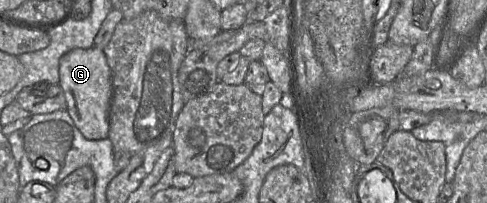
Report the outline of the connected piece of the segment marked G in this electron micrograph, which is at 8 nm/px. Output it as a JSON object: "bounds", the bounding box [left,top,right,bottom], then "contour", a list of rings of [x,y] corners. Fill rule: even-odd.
{"bounds":[59,48,112,140],"contour":[[[76,48],[59,61],[59,85],[63,89],[70,117],[87,140],[103,140],[109,134],[109,109],[112,99],[112,76],[102,49]]]}

